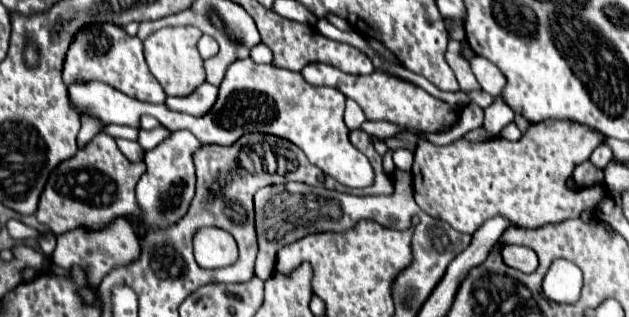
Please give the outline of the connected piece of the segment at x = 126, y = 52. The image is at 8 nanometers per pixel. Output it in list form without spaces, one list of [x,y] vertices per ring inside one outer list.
[[[101,25],[101,29],[85,27],[69,47],[65,67],[63,67],[63,81],[71,83],[87,83],[87,81],[103,81],[113,85],[115,89],[127,89],[129,97],[145,101],[145,103],[165,103],[165,91],[161,89],[159,81],[151,75],[145,57],[143,57],[143,43],[137,37],[129,37],[123,27],[117,25]]]

